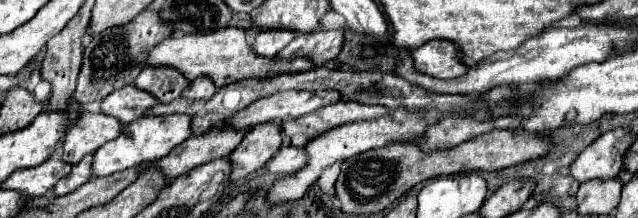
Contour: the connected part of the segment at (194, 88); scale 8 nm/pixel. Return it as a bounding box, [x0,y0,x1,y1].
[182,78,216,100]

